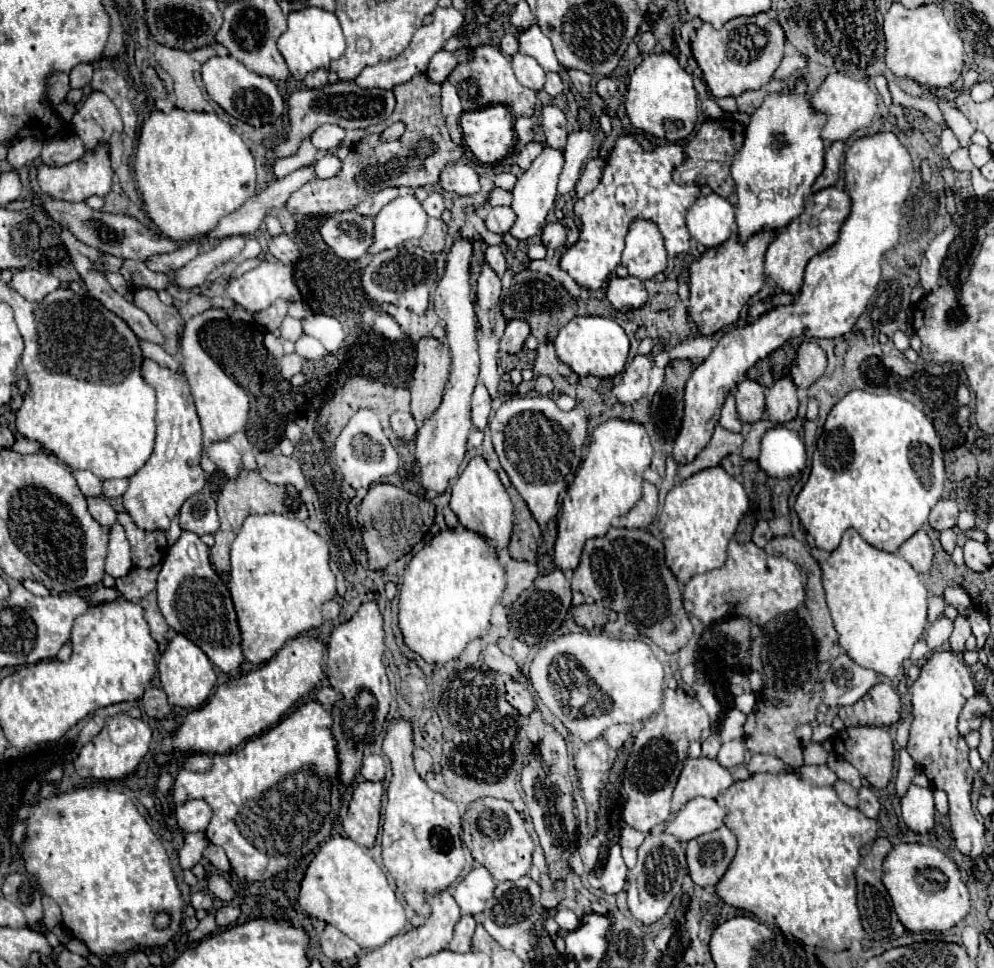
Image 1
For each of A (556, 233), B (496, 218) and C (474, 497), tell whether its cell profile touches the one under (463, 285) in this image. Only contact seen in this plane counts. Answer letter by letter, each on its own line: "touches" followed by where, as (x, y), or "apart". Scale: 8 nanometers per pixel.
A: apart
B: apart
C: touches (459, 472)

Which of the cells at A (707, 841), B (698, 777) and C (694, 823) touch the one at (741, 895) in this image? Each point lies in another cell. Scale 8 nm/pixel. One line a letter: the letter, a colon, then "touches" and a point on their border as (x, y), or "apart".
A: touches (733, 856)
B: touches (725, 790)
C: touches (725, 807)

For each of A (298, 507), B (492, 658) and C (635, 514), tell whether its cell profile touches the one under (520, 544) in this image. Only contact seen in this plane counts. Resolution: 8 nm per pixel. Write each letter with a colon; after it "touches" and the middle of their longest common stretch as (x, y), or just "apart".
A: apart
B: apart
C: apart

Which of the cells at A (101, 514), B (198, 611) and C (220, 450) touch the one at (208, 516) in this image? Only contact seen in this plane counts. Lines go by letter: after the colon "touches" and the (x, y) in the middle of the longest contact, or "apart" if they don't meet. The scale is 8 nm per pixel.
A: apart
B: touches (193, 532)
C: apart

